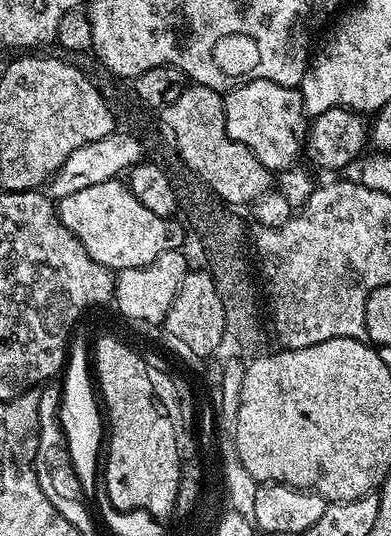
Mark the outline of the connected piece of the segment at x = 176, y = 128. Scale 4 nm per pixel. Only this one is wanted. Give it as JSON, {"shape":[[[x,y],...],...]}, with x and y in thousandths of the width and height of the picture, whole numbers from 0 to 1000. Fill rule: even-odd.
{"shape":[[[486,155],[481,162],[425,198],[422,224],[417,216],[419,237],[453,285],[558,373],[586,384],[645,382],[647,375],[701,349],[701,323],[678,313],[673,302],[632,280],[632,272],[601,265],[581,250],[568,174],[517,157]]]}

